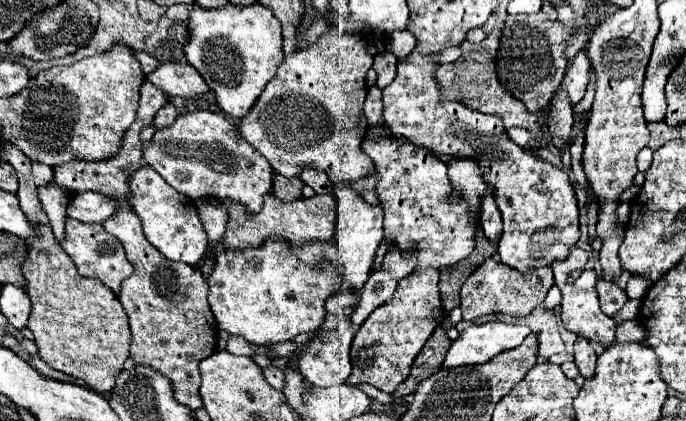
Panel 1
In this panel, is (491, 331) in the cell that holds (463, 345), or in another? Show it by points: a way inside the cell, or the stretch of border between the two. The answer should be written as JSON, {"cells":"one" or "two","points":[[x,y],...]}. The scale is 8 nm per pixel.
{"cells":"one","points":[[476,332]]}

